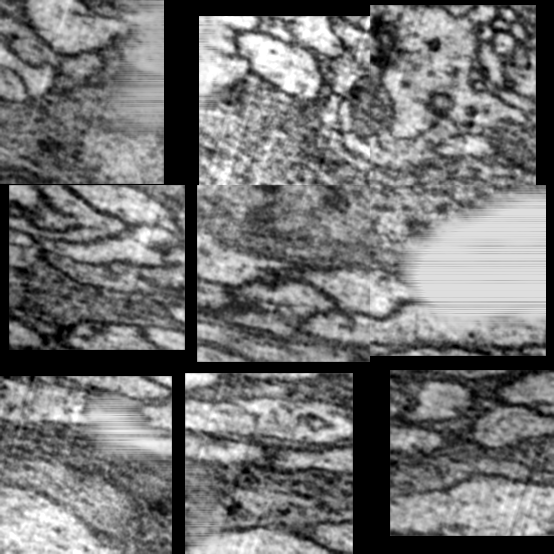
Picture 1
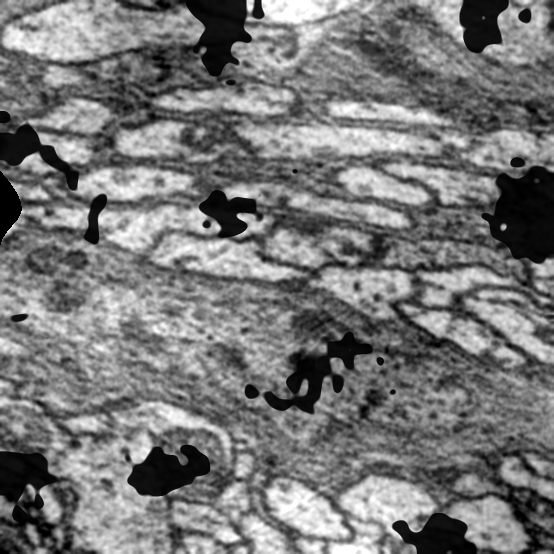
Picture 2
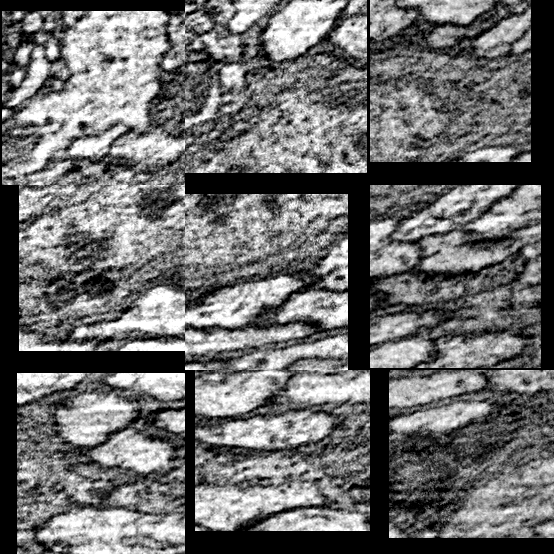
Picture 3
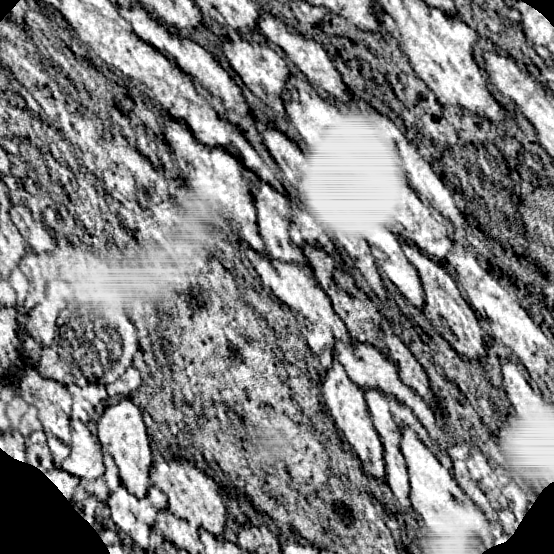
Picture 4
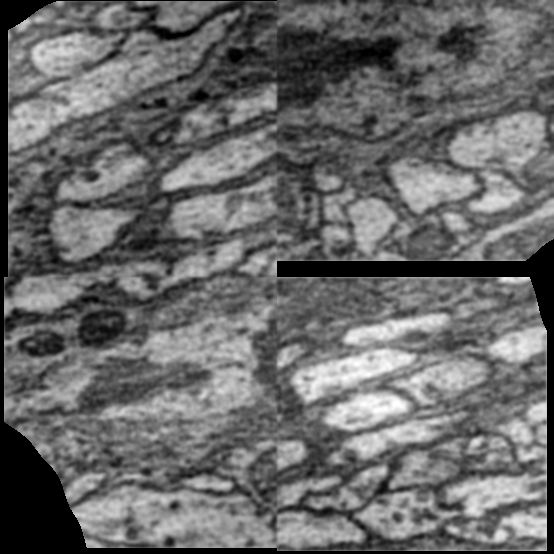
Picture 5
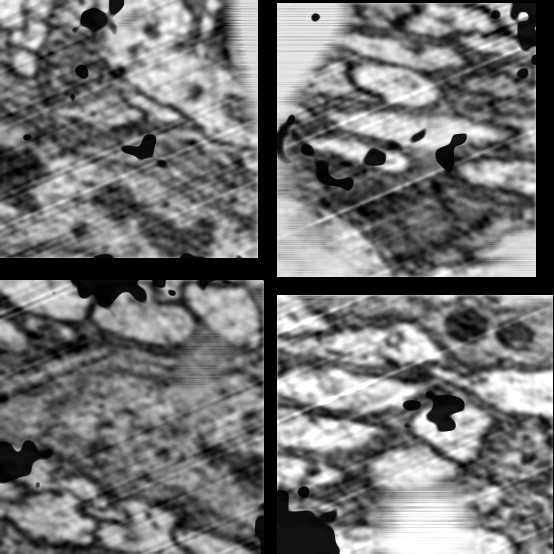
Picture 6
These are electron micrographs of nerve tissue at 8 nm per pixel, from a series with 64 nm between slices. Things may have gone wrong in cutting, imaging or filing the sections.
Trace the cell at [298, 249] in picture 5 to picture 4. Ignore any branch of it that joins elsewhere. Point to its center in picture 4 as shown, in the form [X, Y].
[30, 421]

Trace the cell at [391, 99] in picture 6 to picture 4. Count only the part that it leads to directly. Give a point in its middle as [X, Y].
[386, 247]

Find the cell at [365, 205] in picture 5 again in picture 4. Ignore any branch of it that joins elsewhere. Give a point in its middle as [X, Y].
[85, 459]

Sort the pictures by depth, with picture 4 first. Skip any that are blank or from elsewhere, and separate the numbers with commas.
4, 1, 2, 3, 6, 5

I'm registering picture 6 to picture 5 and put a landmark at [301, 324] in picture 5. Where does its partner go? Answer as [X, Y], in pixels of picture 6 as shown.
[402, 188]

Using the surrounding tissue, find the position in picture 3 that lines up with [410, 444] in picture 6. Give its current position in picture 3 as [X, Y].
[158, 430]

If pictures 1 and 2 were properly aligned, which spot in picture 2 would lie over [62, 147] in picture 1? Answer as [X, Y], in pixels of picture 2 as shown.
[476, 398]

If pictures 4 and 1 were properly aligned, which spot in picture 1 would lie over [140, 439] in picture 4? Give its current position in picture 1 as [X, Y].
[281, 81]

